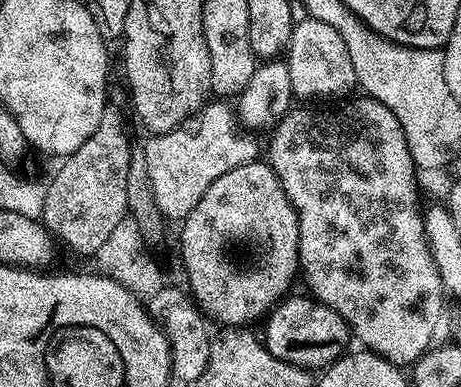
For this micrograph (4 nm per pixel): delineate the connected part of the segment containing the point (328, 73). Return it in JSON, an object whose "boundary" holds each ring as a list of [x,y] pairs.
{"boundary":[[[308,17],[298,18],[293,25],[284,60],[287,69],[291,69],[291,89],[298,100],[341,101],[352,96],[357,87],[355,65],[351,65],[351,57],[347,54],[347,45],[343,45],[343,37],[339,37],[339,33],[331,29],[331,25],[323,25],[323,21]]]}

